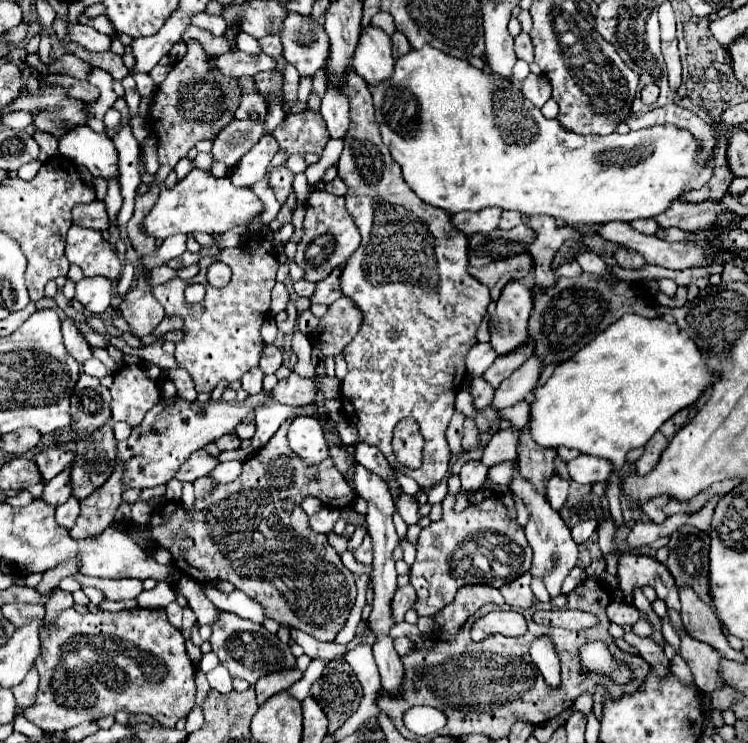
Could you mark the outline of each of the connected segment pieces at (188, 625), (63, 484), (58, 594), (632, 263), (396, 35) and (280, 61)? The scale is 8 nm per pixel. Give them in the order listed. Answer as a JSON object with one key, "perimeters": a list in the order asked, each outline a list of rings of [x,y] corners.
{"perimeters":[[[[185,606],[185,608],[183,608],[183,628],[181,628],[181,632],[183,632],[183,636],[185,636],[187,640],[191,638],[191,628],[193,628],[195,622],[197,622],[195,614],[191,612],[189,606]]],[[[67,466],[59,476],[55,476],[51,482],[45,484],[45,490],[41,494],[41,500],[47,500],[51,506],[63,504],[71,496],[71,470],[73,466]]],[[[57,589],[53,592],[53,596],[45,605],[46,613],[44,621],[52,625],[58,618],[61,611],[71,608],[74,604],[74,599],[71,593]]],[[[617,250],[615,254],[617,266],[621,268],[629,268],[629,270],[639,270],[645,266],[645,258],[637,252],[627,252],[627,250]]],[[[397,30],[391,34],[391,44],[393,44],[393,58],[399,58],[407,54],[407,50],[411,50],[411,44],[407,42],[407,38]]],[[[267,36],[267,38],[263,38],[263,40],[259,40],[259,44],[261,44],[261,48],[263,48],[263,52],[265,54],[269,54],[271,58],[275,58],[275,62],[277,62],[277,72],[279,74],[283,74],[283,70],[285,70],[285,66],[287,66],[287,60],[283,58],[283,46],[281,46],[281,40],[277,38],[277,36]]]]}

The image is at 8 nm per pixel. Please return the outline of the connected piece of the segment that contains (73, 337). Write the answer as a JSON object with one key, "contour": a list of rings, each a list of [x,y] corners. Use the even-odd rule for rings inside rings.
{"contour":[[[69,318],[63,320],[63,336],[65,336],[65,346],[67,346],[67,350],[71,352],[71,356],[73,356],[79,364],[83,364],[85,360],[89,360],[89,358],[93,356],[89,342],[87,342],[85,336],[77,330],[75,322],[69,320]]]}

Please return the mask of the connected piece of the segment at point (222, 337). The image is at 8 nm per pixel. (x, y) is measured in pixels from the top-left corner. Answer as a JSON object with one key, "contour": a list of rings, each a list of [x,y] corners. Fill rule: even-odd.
{"contour":[[[251,236],[247,246],[225,248],[217,260],[223,260],[231,266],[231,282],[225,288],[209,286],[205,272],[213,264],[213,258],[201,258],[199,274],[193,276],[193,282],[205,284],[207,294],[199,304],[187,304],[183,296],[187,280],[179,276],[153,288],[153,296],[165,308],[165,316],[179,316],[183,320],[183,338],[177,342],[175,360],[179,368],[191,374],[197,392],[213,392],[221,380],[241,380],[245,372],[259,366],[259,358],[265,348],[259,330],[271,312],[269,300],[279,268],[275,246],[263,236]]]}

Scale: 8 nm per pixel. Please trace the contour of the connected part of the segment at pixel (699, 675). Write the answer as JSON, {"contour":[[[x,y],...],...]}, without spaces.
{"contour":[[[685,632],[679,636],[681,636],[681,658],[689,664],[689,670],[699,690],[703,690],[705,694],[713,694],[715,690],[725,688],[725,682],[721,680],[723,656],[715,648],[693,640]]]}

